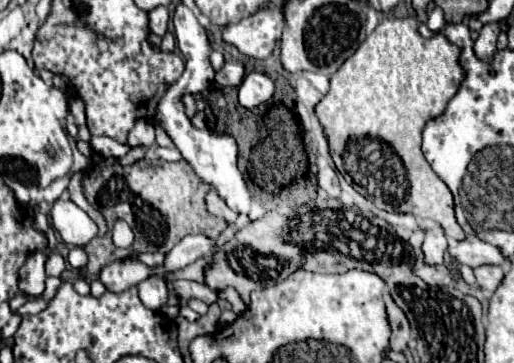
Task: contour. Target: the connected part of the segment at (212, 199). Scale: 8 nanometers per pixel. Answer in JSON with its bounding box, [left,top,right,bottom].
[205,191,237,221]

